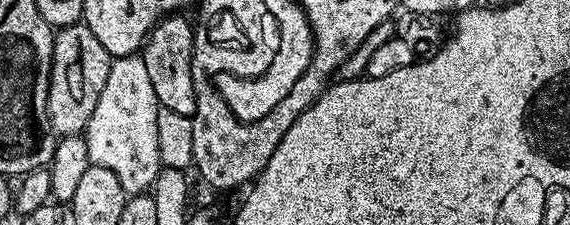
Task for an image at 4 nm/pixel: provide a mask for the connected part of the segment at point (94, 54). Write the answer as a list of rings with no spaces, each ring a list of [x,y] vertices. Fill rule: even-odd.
[[[82,21],[59,28],[55,37],[52,76],[48,86],[50,125],[57,136],[78,135],[88,126],[91,114],[98,105],[114,56],[106,49],[106,45],[102,45],[102,41],[98,41],[98,37],[94,37],[94,33],[90,33],[90,29]]]

